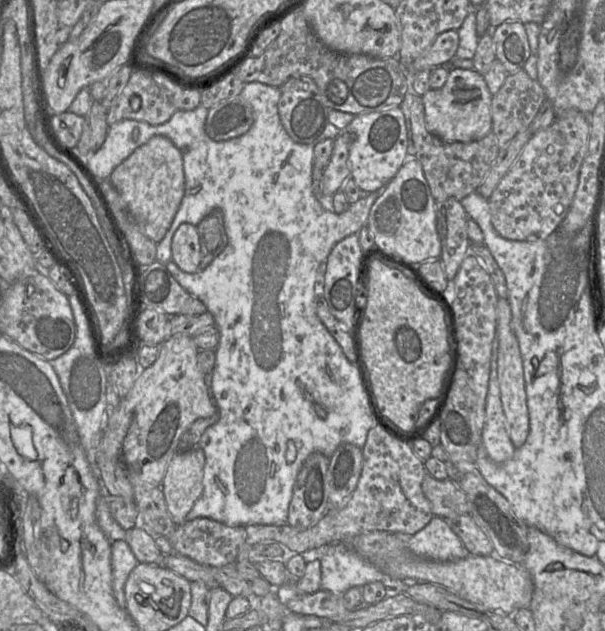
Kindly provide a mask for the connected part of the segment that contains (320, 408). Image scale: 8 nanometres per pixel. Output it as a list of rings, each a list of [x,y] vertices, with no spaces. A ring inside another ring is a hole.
[[[257,81],[246,83],[239,97],[246,100],[252,106],[254,110],[254,123],[245,134],[225,141],[212,140],[206,134],[205,121],[209,109],[199,105],[193,110],[177,110],[168,121],[159,125],[152,125],[144,121],[132,119],[124,119],[110,125],[102,146],[87,163],[84,163],[80,159],[73,148],[66,147],[83,168],[90,175],[95,175],[98,180],[109,179],[111,173],[118,165],[126,160],[138,147],[145,144],[155,135],[162,135],[170,139],[182,155],[185,178],[184,196],[170,228],[163,239],[157,243],[156,261],[165,264],[166,268],[179,285],[191,296],[198,298],[204,303],[207,311],[214,317],[215,326],[220,335],[219,344],[215,349],[216,364],[212,372],[211,387],[211,395],[217,406],[219,419],[216,423],[206,429],[199,443],[199,447],[205,454],[203,492],[187,514],[186,521],[196,518],[210,518],[232,527],[244,525],[284,525],[287,523],[289,505],[297,475],[305,459],[314,452],[321,452],[330,457],[334,450],[342,443],[351,443],[362,449],[366,443],[368,432],[376,426],[354,363],[351,363],[346,358],[339,344],[317,316],[317,297],[314,288],[319,266],[322,263],[326,263],[326,260],[336,243],[349,235],[359,233],[359,231],[367,225],[370,210],[377,198],[383,193],[384,189],[369,194],[363,194],[356,203],[349,205],[348,209],[343,213],[338,214],[326,209],[312,191],[312,171],[314,168],[313,155],[316,143],[301,144],[291,139],[280,120],[278,112],[280,96],[281,92],[279,87]],[[215,209],[221,209],[223,212],[224,226],[228,238],[227,246],[204,270],[197,271],[193,274],[186,273],[179,269],[171,260],[172,238],[181,224],[189,223],[197,226]]]

